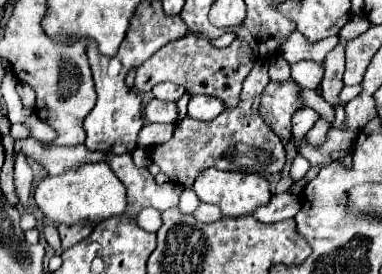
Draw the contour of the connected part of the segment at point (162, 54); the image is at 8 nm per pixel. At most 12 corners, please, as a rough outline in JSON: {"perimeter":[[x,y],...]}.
{"perimeter":[[188,33],[136,69],[134,89],[162,81],[238,103],[256,57],[246,41],[216,49]]}

